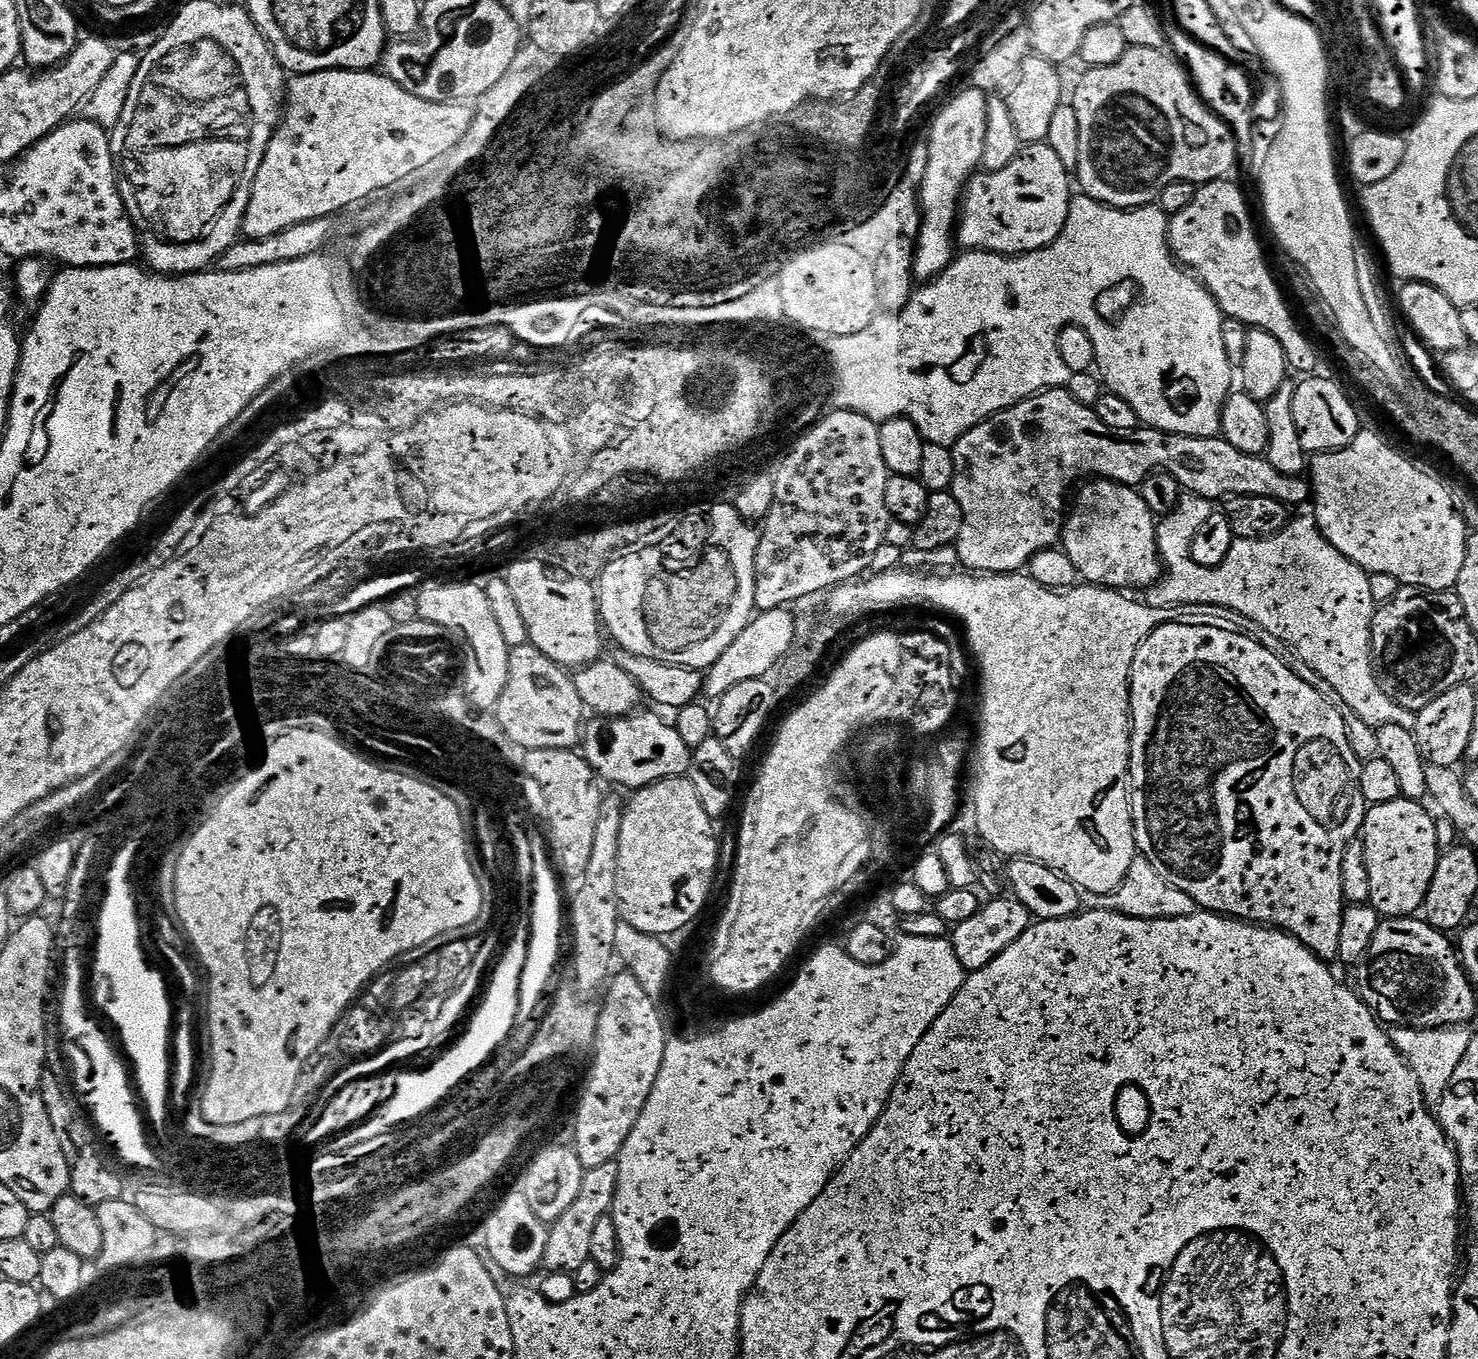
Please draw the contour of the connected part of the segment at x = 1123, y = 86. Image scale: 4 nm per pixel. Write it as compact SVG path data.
M1129 47L1128 53L1118 62L1114 62L1114 66L1088 68L1085 73L1085 76L1076 84L1076 93L1073 96L1071 93L1070 96L1070 102L1074 106L1074 114L1078 114L1078 131L1080 131L1082 137L1082 150L1079 154L1078 166L1074 176L1078 181L1079 191L1083 195L1094 198L1098 203L1106 204L1110 208L1123 208L1125 210L1146 208L1155 205L1159 201L1163 190L1171 183L1188 180L1197 186L1203 186L1212 183L1213 180L1225 179L1229 175L1227 172L1235 164L1238 164L1235 136L1228 129L1228 125L1204 105L1204 101L1200 99L1200 95L1193 88L1187 71L1167 51Z

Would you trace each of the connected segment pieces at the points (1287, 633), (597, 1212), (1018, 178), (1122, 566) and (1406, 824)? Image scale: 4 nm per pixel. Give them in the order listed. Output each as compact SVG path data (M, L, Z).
M1315 515L1289 519L1286 527L1264 540L1233 539L1230 554L1213 568L1196 566L1202 574L1196 588L1182 590L1182 605L1213 604L1216 608L1229 608L1248 620L1253 620L1264 632L1269 632L1281 645L1292 649L1305 668L1314 670L1342 697L1342 702L1362 718L1362 722L1378 729L1382 726L1400 726L1402 730L1416 730L1416 713L1398 706L1382 690L1376 667L1372 665L1372 615L1378 605L1370 594L1369 573L1346 558L1320 532Z
M615 1162L606 1166L594 1166L587 1169L582 1178L582 1186L578 1192L578 1198L574 1200L574 1206L562 1214L556 1223L551 1225L548 1233L546 1254L543 1267L548 1272L579 1273L579 1268L584 1268L592 1260L592 1243L594 1242L594 1230L598 1222L609 1219L612 1203L618 1190L618 1166Z
M1045 142L1021 147L1018 158L1014 158L1010 166L997 172L981 171L969 179L958 217L959 247L974 252L997 252L1000 256L1025 256L1028 252L1042 250L1062 234L1073 195L1074 184L1070 174L1066 166L1062 166L1062 158L1054 154L1049 144Z
M1099 478L1085 483L1079 492L1080 497L1074 500L1076 516L1069 515L1064 526L1062 551L1074 562L1081 577L1089 585L1101 588L1151 589L1162 576L1162 561L1156 545L1158 520L1141 493L1127 484Z
M1399 799L1373 804L1364 813L1362 839L1370 870L1370 903L1381 917L1412 918L1424 907L1426 890L1441 858L1436 845L1436 820L1419 800Z

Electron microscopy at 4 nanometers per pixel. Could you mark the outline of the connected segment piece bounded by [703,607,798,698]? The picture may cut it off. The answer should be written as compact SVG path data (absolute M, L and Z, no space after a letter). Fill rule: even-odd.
M787 607L753 615L742 634L738 634L731 646L707 669L703 695L718 698L726 694L730 686L738 686L738 682L765 679L769 675L767 672L771 673L797 643L796 616L792 611L791 607Z

